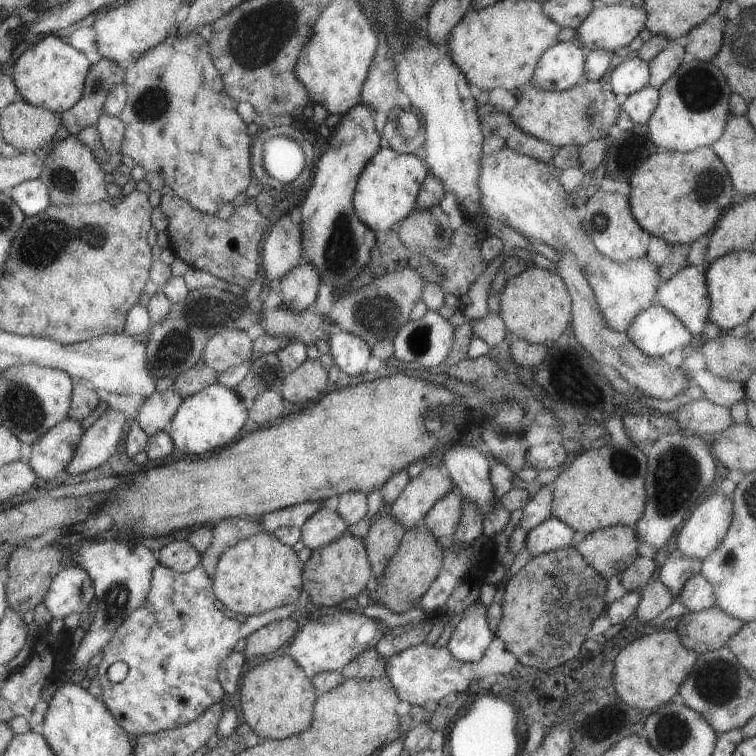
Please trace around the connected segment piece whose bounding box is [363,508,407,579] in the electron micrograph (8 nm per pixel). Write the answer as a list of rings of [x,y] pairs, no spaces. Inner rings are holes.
[[[387,508],[373,520],[366,538],[363,538],[373,579],[384,572],[406,532],[407,529]]]

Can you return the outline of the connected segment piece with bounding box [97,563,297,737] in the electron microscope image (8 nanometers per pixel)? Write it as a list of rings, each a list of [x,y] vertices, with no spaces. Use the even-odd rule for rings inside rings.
[[[161,563],[154,568],[150,590],[148,592],[148,596],[146,596],[146,600],[144,600],[144,606],[140,606],[138,610],[134,610],[132,614],[128,614],[128,618],[126,618],[126,620],[124,620],[124,622],[122,622],[122,624],[120,624],[120,626],[114,630],[114,634],[112,634],[110,642],[106,644],[104,656],[102,656],[102,662],[98,664],[97,678],[100,680],[100,684],[102,684],[101,698],[104,700],[106,706],[108,706],[110,714],[114,716],[114,720],[116,720],[116,722],[118,722],[118,724],[124,728],[124,731],[127,734],[134,734],[138,737],[139,735],[152,735],[160,730],[176,728],[176,726],[181,726],[182,724],[188,724],[188,722],[192,722],[192,720],[199,718],[206,710],[208,710],[208,708],[220,703],[225,696],[225,692],[220,685],[220,681],[218,680],[218,668],[220,668],[220,662],[222,662],[222,660],[224,660],[228,654],[232,654],[233,649],[239,640],[247,638],[250,634],[256,632],[256,630],[266,626],[266,624],[271,624],[276,620],[289,618],[289,616],[297,610],[296,602],[294,602],[286,606],[272,609],[271,611],[267,611],[260,615],[252,615],[248,618],[247,622],[238,622],[236,619],[226,618],[223,612],[220,612],[220,610],[216,608],[216,600],[212,578],[208,576],[201,565],[197,565],[195,568],[192,568],[192,570],[187,572],[175,572],[172,570],[172,568],[164,566],[164,564]],[[118,661],[126,664],[128,667],[128,674],[126,674],[126,678],[124,678],[122,682],[115,684],[108,680],[106,672],[112,664]]]

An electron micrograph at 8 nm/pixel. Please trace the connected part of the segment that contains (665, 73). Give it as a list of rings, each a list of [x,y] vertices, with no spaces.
[[[669,42],[667,48],[664,48],[649,64],[649,82],[648,85],[660,89],[664,82],[668,81],[686,57],[685,47],[680,44]]]

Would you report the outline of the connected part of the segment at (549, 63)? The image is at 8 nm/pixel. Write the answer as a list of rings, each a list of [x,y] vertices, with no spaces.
[[[558,41],[539,59],[531,84],[550,91],[575,86],[582,81],[584,64],[591,52],[579,41]]]

